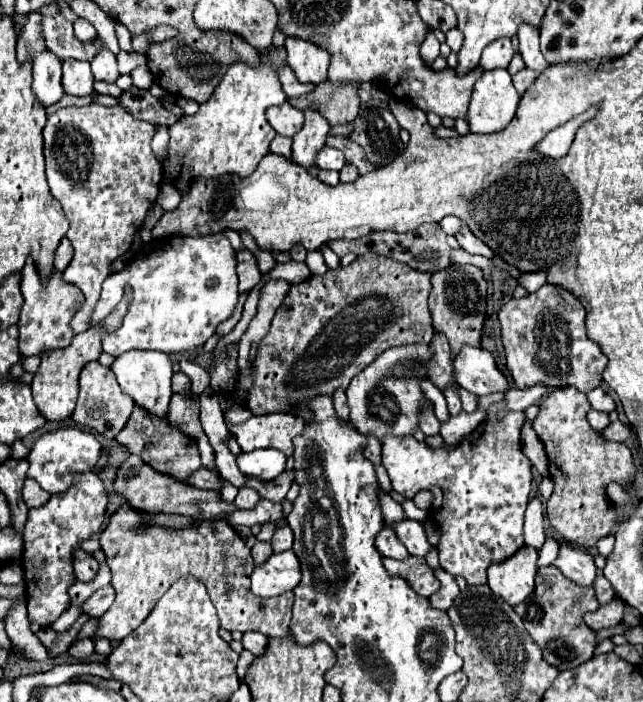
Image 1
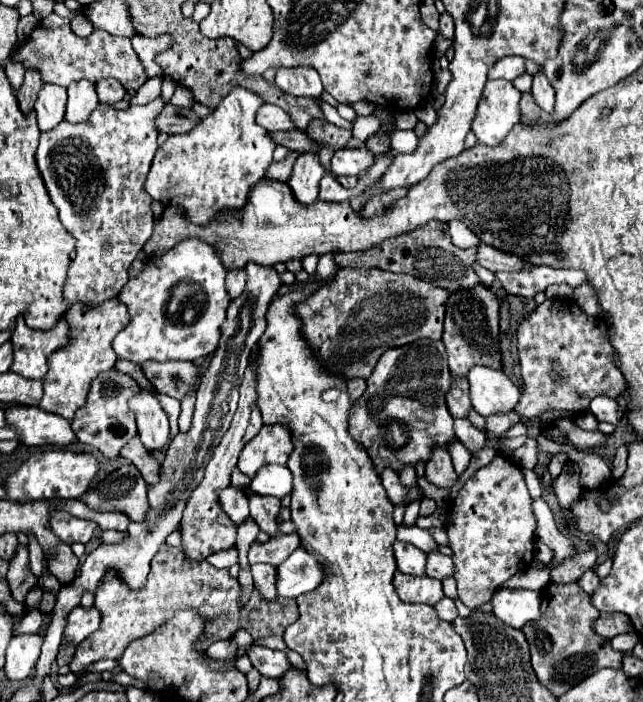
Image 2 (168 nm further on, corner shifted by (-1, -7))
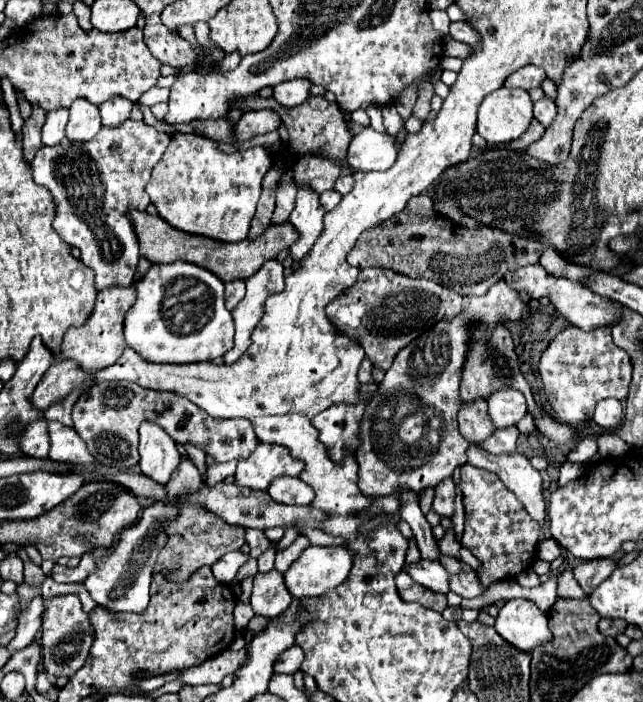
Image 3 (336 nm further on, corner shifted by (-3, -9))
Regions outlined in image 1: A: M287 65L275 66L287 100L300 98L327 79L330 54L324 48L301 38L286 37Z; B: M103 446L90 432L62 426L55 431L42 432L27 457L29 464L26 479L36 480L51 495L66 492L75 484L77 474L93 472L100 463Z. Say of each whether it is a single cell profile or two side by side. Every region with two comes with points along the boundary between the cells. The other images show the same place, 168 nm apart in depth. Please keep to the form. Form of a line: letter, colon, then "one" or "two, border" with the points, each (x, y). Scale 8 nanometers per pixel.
A: two, border (288, 65), (300, 82), (311, 82), (314, 85)
B: one

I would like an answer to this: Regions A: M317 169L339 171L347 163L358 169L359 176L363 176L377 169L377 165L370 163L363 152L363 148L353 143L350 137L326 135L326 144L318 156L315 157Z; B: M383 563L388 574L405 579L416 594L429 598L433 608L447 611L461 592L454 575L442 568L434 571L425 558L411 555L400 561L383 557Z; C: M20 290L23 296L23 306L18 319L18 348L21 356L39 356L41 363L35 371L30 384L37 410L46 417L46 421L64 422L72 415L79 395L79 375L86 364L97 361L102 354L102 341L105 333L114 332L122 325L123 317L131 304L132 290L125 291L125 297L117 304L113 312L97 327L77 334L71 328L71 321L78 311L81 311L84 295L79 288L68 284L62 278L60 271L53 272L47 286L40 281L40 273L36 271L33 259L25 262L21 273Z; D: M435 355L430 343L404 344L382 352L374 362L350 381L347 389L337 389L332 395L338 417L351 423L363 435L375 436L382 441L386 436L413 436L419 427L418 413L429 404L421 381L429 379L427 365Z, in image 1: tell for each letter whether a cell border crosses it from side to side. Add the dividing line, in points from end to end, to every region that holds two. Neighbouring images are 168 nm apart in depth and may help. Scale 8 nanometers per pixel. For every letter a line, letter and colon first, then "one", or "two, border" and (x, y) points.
A: two, border (325, 145), (339, 149), (347, 162)
B: two, border (435, 571), (434, 575), (439, 582), (439, 587), (428, 597)
C: two, border (76, 333), (65, 347), (52, 349), (41, 357)
D: two, border (345, 389), (347, 406), (349, 422)

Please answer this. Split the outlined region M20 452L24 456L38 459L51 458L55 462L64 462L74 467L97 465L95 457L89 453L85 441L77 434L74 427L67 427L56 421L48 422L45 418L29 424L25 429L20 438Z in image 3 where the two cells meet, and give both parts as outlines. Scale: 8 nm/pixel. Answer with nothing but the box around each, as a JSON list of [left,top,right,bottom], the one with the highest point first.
[[20,418,50,459],[48,422,97,466]]

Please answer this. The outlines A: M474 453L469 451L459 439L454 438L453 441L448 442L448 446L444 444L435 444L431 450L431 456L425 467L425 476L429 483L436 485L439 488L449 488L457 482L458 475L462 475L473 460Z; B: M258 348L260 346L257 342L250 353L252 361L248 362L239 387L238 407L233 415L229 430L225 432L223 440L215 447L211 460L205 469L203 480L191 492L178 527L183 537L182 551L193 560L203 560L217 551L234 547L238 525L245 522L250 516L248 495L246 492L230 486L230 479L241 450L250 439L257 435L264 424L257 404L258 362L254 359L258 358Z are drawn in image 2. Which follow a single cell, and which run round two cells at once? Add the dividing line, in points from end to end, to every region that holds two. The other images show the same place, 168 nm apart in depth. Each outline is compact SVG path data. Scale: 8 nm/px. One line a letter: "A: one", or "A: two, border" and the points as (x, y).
A: two, border (447, 447), (452, 467), (458, 474)
B: two, border (229, 486), (227, 485), (219, 493), (217, 499), (220, 508), (237, 526)

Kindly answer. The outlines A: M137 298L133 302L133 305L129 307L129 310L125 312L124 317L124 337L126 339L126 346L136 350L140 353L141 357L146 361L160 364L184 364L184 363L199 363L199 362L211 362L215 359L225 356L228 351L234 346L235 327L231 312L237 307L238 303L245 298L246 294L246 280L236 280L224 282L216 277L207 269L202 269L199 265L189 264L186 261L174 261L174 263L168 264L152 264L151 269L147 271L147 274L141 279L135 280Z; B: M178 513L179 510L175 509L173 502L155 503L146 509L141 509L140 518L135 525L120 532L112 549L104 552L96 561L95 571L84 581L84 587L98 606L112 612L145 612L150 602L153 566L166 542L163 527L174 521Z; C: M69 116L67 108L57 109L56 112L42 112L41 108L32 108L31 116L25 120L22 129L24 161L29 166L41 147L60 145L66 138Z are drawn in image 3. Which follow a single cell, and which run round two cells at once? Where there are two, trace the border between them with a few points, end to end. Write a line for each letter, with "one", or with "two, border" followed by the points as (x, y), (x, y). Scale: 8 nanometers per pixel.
A: two, border (224, 282), (224, 304), (230, 312)
B: one
C: two, border (46, 112), (41, 128), (41, 142), (44, 145)

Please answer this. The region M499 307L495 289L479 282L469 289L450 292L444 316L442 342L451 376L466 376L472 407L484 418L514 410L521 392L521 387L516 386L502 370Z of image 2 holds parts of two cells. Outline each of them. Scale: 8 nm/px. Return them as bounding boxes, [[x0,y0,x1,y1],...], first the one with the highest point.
[[442,283,502,376],[466,365,521,418]]

